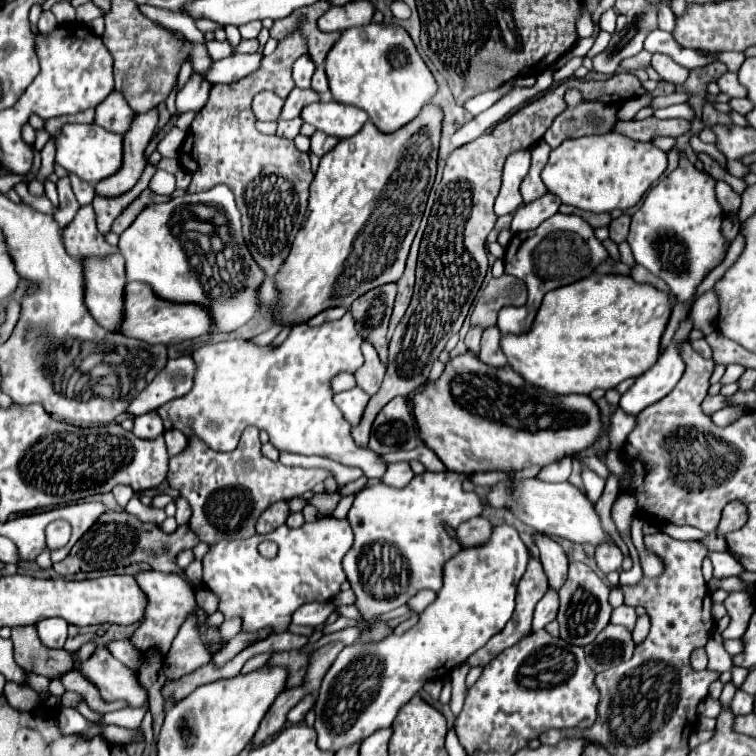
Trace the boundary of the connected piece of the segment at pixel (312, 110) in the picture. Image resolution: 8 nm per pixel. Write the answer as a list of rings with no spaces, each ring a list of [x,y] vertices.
[[[335,100],[315,102],[311,106],[305,106],[305,112],[301,112],[301,118],[313,124],[317,130],[335,138],[351,138],[367,122],[367,114],[363,110],[355,106],[339,104]]]

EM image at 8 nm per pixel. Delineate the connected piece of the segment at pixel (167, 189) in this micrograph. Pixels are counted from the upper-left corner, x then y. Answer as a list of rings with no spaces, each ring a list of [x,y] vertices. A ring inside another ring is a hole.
[[[157,170],[155,176],[149,182],[149,190],[155,194],[173,194],[175,190],[175,176],[165,172],[165,170]]]

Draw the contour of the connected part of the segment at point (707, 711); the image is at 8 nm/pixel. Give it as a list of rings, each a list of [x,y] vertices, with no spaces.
[[[706,697],[697,707],[697,713],[701,717],[717,718],[721,712],[722,706],[720,700]]]

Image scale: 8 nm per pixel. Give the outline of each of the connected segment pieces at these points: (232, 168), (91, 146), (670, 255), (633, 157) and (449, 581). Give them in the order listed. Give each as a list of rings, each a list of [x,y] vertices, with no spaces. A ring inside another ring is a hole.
[[[293,30],[277,44],[273,54],[261,60],[261,66],[253,74],[231,84],[213,86],[209,102],[195,116],[179,150],[181,166],[193,176],[187,192],[201,192],[213,184],[227,184],[233,190],[237,208],[243,214],[243,236],[249,252],[269,278],[285,262],[301,228],[313,172],[309,154],[299,152],[293,140],[265,136],[255,130],[251,100],[263,90],[273,90],[286,99],[295,86],[291,66],[303,54],[307,54],[307,38],[301,30]]]
[[[65,124],[61,134],[53,140],[57,144],[57,164],[61,164],[67,172],[75,172],[85,182],[97,184],[113,176],[123,164],[123,136],[97,124]]]
[[[681,158],[679,166],[649,190],[641,208],[631,216],[627,242],[635,262],[665,280],[677,304],[693,302],[697,286],[727,254],[729,242],[721,232],[723,210],[715,198],[715,182],[713,176]],[[659,244],[663,244],[663,252],[659,252]],[[677,250],[681,252],[679,256],[675,256]]]
[[[609,132],[605,136],[583,136],[569,140],[551,150],[549,162],[541,172],[547,190],[557,194],[563,204],[571,204],[591,212],[611,212],[615,208],[629,210],[651,188],[667,168],[667,154],[651,142],[637,142],[623,134]]]
[[[501,524],[493,526],[493,534],[481,546],[461,548],[443,566],[443,586],[437,592],[435,602],[431,602],[421,614],[413,628],[405,634],[389,634],[379,642],[357,640],[337,656],[337,660],[327,670],[317,700],[315,700],[315,722],[317,722],[317,746],[321,750],[337,752],[341,746],[349,746],[357,740],[365,740],[379,728],[389,728],[395,714],[403,704],[407,704],[425,684],[425,680],[441,678],[459,664],[463,664],[473,652],[489,642],[491,636],[501,632],[509,622],[515,609],[515,597],[521,574],[529,562],[529,552],[513,526]]]

